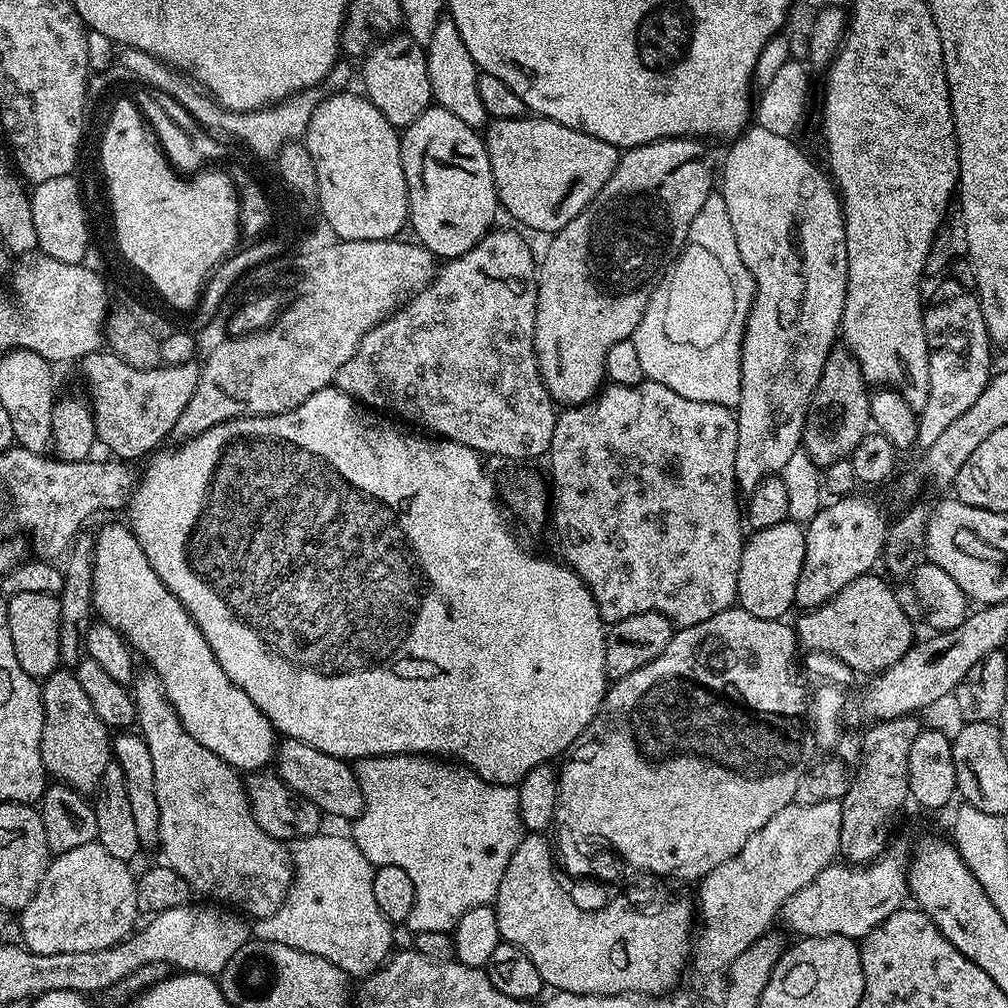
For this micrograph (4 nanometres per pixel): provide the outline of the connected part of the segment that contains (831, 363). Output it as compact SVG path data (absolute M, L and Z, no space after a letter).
M844 346L833 347L826 358L826 366L822 366L822 378L818 378L818 386L808 403L808 414L804 417L802 451L818 469L849 459L854 446L868 435L872 424L869 395L869 385L851 352Z

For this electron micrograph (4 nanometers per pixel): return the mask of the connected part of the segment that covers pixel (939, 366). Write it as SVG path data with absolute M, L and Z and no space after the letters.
M955 278L943 280L933 290L932 301L929 299L924 309L926 346L930 354L930 392L926 406L918 409L920 429L915 447L920 450L934 446L934 441L954 423L954 418L966 414L966 410L978 402L994 375L994 345L988 337L986 318L982 318L982 306L975 291L968 289L967 292L965 285Z

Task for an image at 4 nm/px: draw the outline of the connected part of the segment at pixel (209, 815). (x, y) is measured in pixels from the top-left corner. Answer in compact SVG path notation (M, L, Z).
M144 670L141 676L139 673L135 677L130 691L132 701L136 704L136 724L138 725L138 731L143 736L146 746L150 746L150 759L154 761L154 794L158 794L158 834L160 835L158 848L159 851L164 851L163 863L167 867L173 868L178 874L182 874L182 878L186 878L189 889L193 893L201 892L204 895L201 897L207 898L209 901L219 902L224 906L231 906L233 909L239 910L244 914L249 912L252 918L274 914L274 910L278 910L278 906L282 906L282 902L288 897L288 891L292 888L292 878L294 875L292 858L289 849L281 841L270 838L270 834L266 834L266 830L262 830L262 826L258 826L258 822L254 822L254 814L248 801L248 790L241 773L237 769L229 766L222 758L218 758L218 754L214 754L214 750L206 750L206 746L202 746L202 742L190 738L186 726L182 726L182 722L178 718L174 706L166 698L164 683L156 677L155 672Z

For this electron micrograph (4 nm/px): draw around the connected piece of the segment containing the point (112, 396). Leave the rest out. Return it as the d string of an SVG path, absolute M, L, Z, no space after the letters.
M101 350L86 354L78 368L84 371L84 380L88 383L87 399L97 441L105 444L115 459L136 462L139 456L155 453L165 443L163 440L175 433L178 418L200 381L201 365L193 362L138 370L122 362L111 350Z

